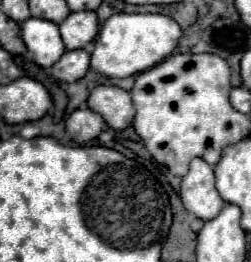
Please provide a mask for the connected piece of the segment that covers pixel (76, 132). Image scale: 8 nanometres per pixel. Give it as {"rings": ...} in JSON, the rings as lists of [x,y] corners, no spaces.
{"rings":[[[77,108],[75,112],[69,114],[69,118],[65,122],[67,134],[77,144],[95,140],[103,128],[105,128],[103,118],[97,112],[91,112],[89,108]]]}

